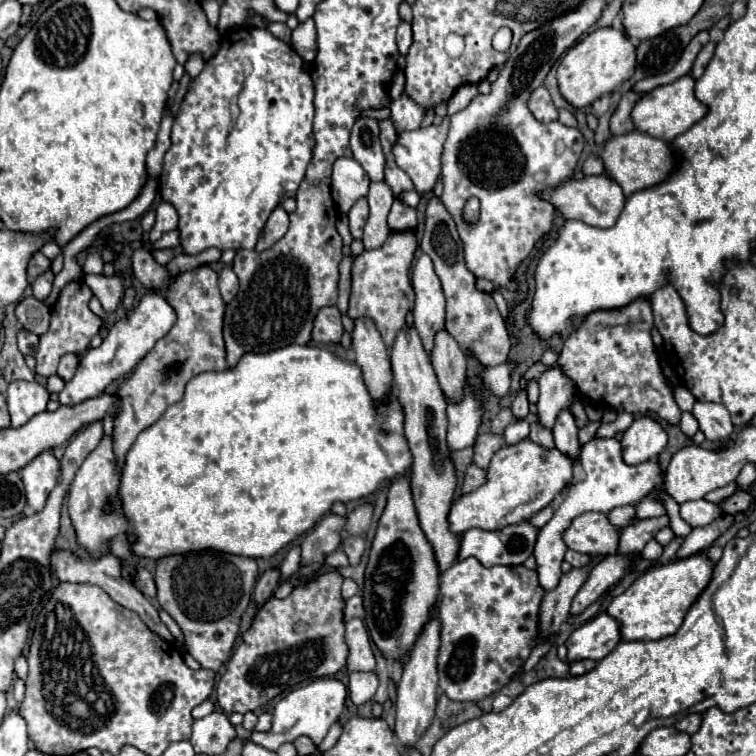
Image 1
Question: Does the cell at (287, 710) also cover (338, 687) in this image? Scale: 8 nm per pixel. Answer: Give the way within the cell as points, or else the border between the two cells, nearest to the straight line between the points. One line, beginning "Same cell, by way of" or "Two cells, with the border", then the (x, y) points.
Same cell, by way of (313, 700)

